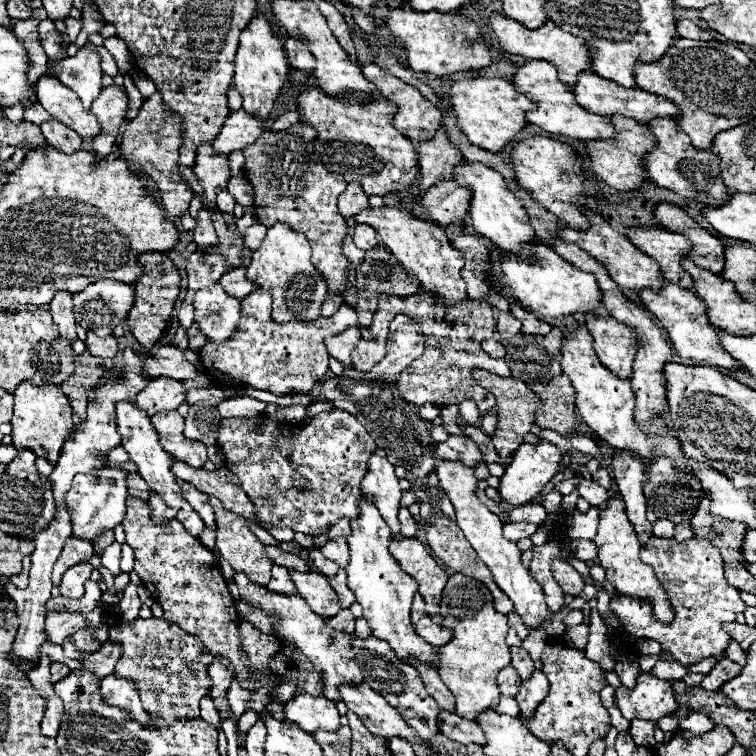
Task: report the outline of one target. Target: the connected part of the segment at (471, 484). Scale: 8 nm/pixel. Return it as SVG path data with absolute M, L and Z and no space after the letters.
M438 462L436 474L440 480L442 492L450 498L454 510L456 510L456 524L464 532L466 540L476 550L478 558L490 568L496 584L502 592L508 594L508 598L514 602L514 612L524 620L526 628L542 626L542 622L550 616L550 610L544 602L544 592L540 584L530 576L530 572L520 564L520 550L516 542L510 542L502 536L502 522L496 514L492 514L476 496L478 490L478 478L474 476L474 470L460 464L460 462Z

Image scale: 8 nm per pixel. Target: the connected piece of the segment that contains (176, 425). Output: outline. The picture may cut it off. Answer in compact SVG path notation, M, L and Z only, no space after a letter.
M176 410L158 412L150 420L160 436L162 448L166 448L176 460L192 464L194 468L200 468L208 460L204 444L184 438L184 418Z

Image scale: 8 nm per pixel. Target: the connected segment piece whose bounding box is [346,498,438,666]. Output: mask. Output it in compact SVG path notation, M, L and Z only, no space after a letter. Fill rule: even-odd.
M360 500L360 516L350 522L352 536L348 536L348 548L350 548L350 562L346 566L348 574L348 588L354 592L356 602L364 610L364 618L372 630L372 636L378 640L386 640L390 648L396 652L396 656L402 662L422 662L422 664L434 664L438 666L438 648L422 640L410 622L410 606L412 598L418 590L418 584L412 576L402 572L394 556L388 552L388 544L392 538L392 532L380 512L370 504L368 500Z

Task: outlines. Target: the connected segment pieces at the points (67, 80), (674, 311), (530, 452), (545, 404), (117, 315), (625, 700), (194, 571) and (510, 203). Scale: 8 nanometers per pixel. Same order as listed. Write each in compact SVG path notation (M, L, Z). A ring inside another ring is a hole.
M86 46L78 48L78 52L70 58L64 58L60 62L52 62L52 66L58 72L58 80L74 90L78 98L82 100L84 108L88 110L94 102L94 98L102 90L102 70L100 70L100 56L96 50L90 50Z
M664 282L660 292L642 290L642 302L644 306L660 320L660 324L666 328L676 354L680 358L690 360L692 364L712 366L712 368L726 368L726 370L742 370L742 364L734 360L720 344L718 330L712 328L706 316L706 304L694 296L692 290L684 290L672 282Z
M540 440L538 444L522 444L514 454L512 464L506 466L506 474L502 476L502 482L498 488L502 494L502 500L510 506L532 502L542 492L542 488L560 472L562 458L564 458L564 452L560 452L552 442Z
M558 374L548 384L532 384L530 390L540 396L542 406L536 410L534 424L540 428L550 428L562 436L572 434L578 428L576 406L574 406L574 388L568 376Z
M98 280L74 294L78 324L88 324L98 336L110 336L134 306L134 286L116 280Z
M640 674L634 690L620 686L616 692L616 704L622 716L630 722L636 718L658 722L660 718L676 712L680 706L676 704L672 684L652 674Z
M134 496L126 498L122 526L126 532L126 544L134 550L134 572L140 576L150 596L162 606L164 620L174 622L184 632L200 638L212 656L230 660L238 684L242 688L252 688L252 684L248 684L252 672L248 672L248 660L244 660L244 650L240 648L240 618L216 556L202 546L198 538L186 532L178 520L154 524L150 506Z
M464 162L464 164L458 164L454 168L454 180L458 184L466 184L466 186L472 188L470 218L472 218L472 224L474 224L476 232L480 236L486 236L494 244L498 244L504 252L530 258L532 256L532 246L538 240L536 240L536 234L534 234L534 230L530 226L524 204L508 190L504 178L496 170L492 170L492 168L484 166L484 164Z

